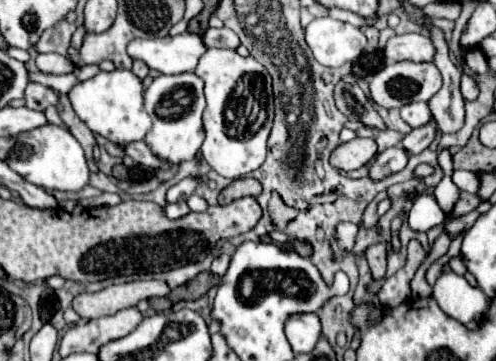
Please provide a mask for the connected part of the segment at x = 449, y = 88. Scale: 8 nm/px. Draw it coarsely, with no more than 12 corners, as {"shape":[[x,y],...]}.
{"shape":[[441,30],[431,36],[443,86],[429,100],[443,134],[463,126],[461,70],[451,62]]}

